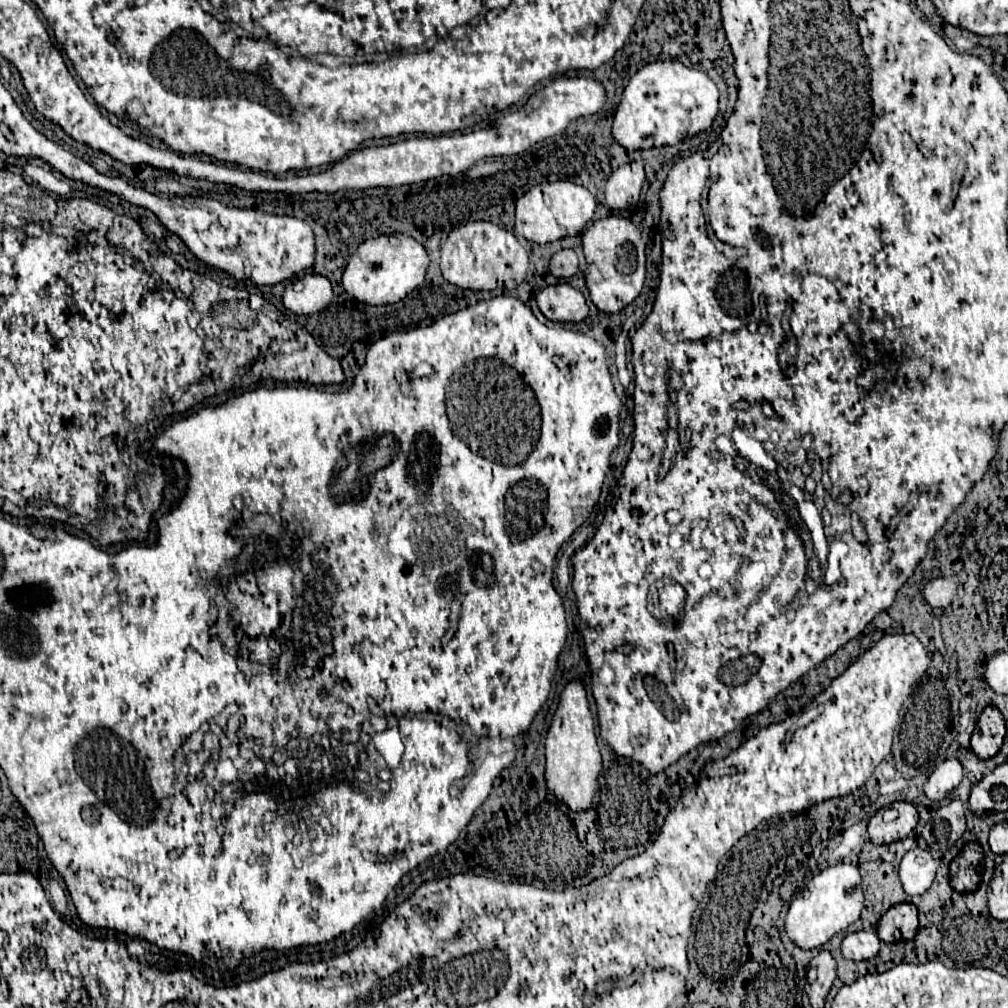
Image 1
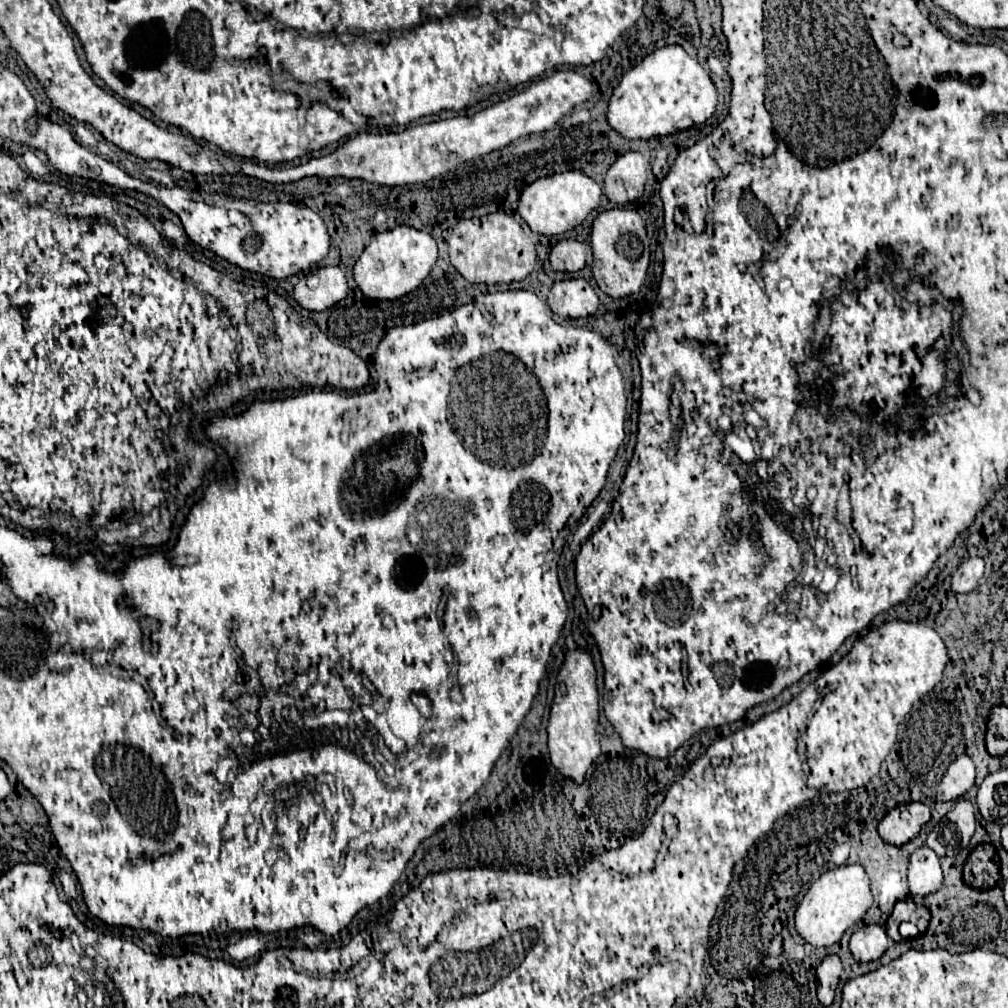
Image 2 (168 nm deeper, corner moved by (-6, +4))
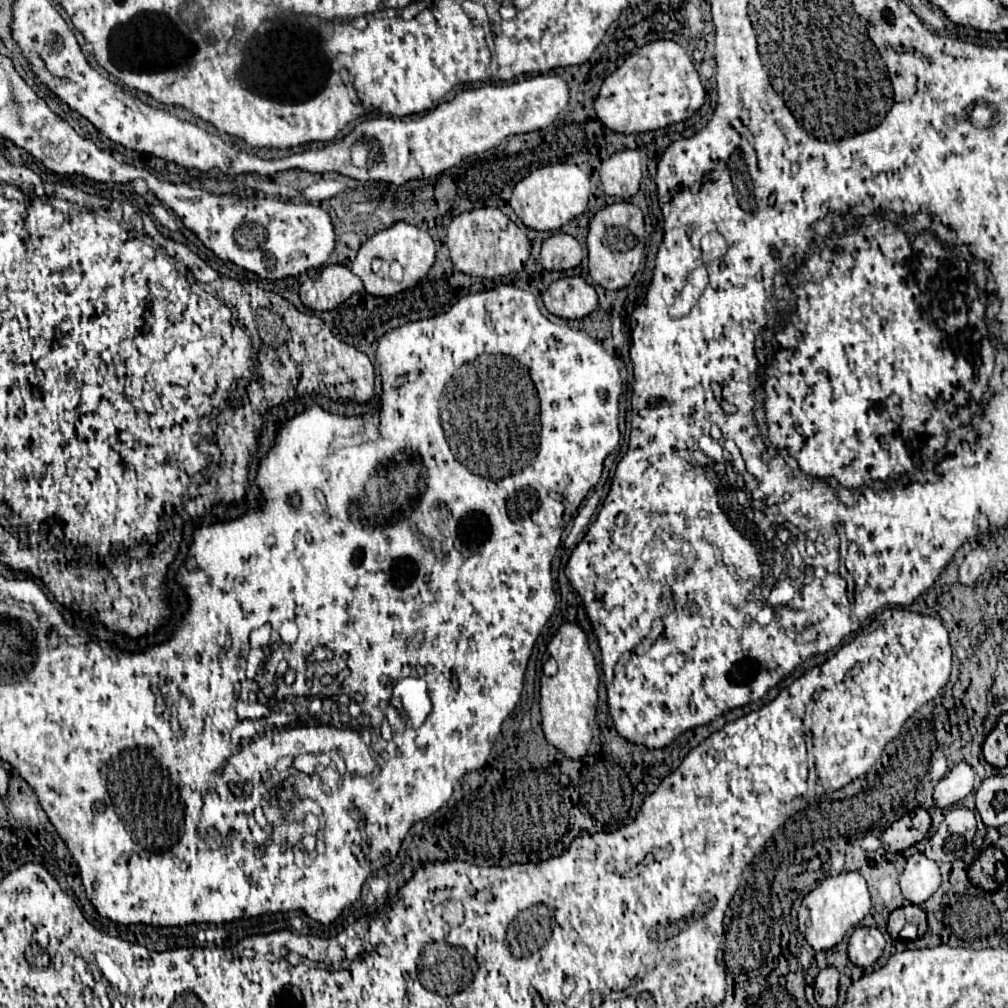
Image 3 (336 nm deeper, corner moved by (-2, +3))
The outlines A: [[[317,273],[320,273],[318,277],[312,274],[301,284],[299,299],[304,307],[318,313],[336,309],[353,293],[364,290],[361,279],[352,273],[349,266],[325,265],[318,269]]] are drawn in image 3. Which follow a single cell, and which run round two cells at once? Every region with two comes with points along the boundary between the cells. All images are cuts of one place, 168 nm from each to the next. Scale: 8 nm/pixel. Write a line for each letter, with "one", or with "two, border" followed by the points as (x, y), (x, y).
A: one

